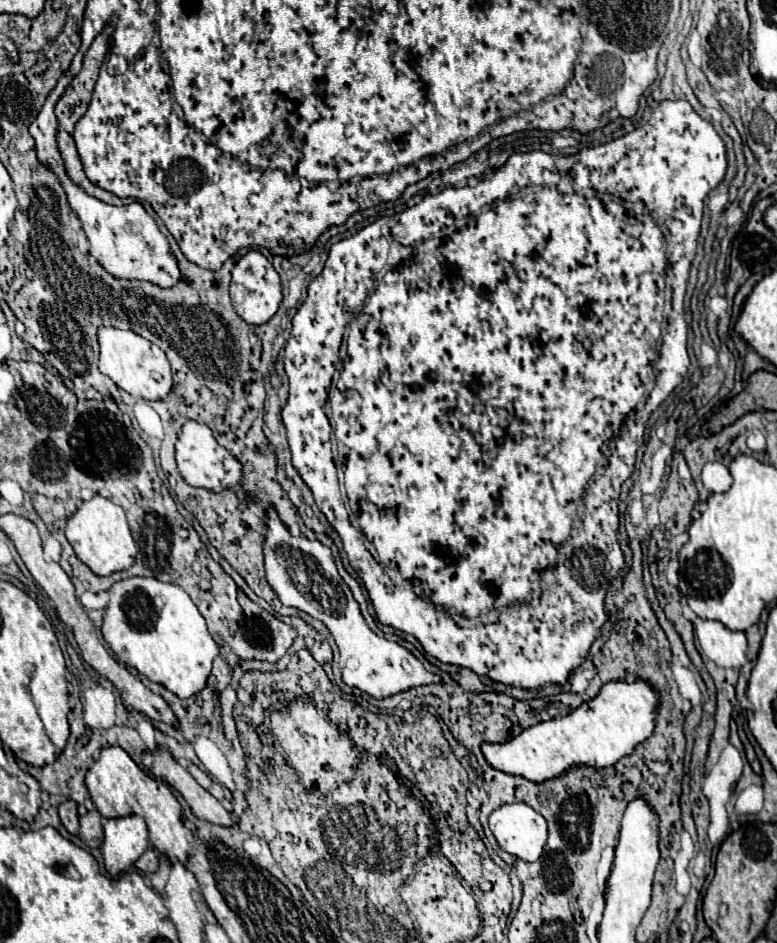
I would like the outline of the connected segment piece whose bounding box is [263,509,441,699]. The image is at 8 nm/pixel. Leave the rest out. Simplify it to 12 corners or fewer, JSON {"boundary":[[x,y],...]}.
{"boundary":[[267,511],[267,581],[323,621],[345,685],[375,699],[441,681],[367,627],[331,549]]}

